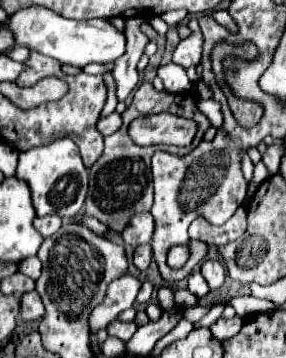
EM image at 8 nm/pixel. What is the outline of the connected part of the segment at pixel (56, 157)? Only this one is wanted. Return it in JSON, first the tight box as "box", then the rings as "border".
{"box":[16,139,88,217],"border":[[[56,139],[50,145],[40,145],[20,153],[16,177],[24,179],[32,191],[32,203],[38,217],[44,215],[78,215],[84,207],[88,189],[88,171],[80,159],[78,147],[72,139]]]}

